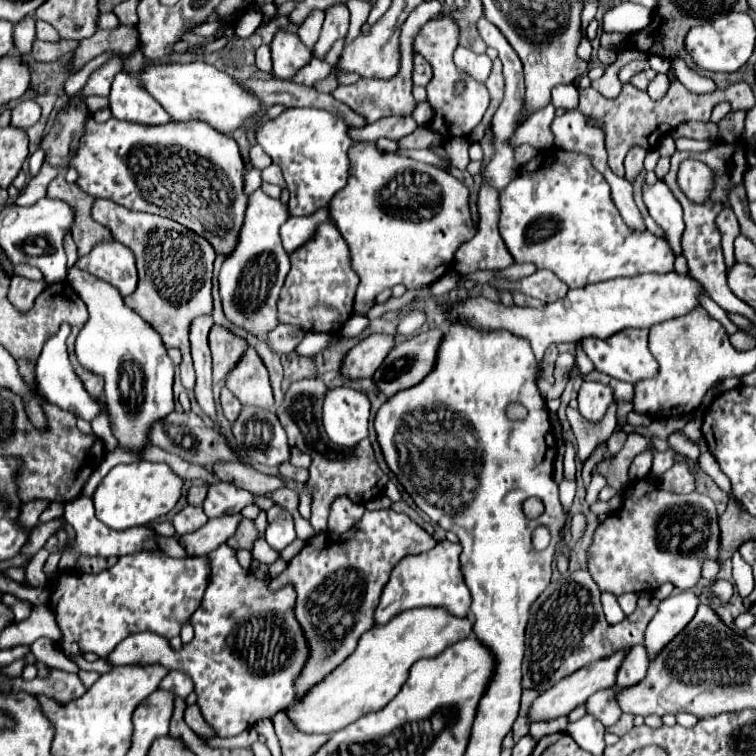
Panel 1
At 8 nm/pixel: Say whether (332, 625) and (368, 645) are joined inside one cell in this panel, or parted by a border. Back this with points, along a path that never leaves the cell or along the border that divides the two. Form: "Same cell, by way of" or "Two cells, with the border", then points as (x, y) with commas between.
Two cells, with the border (333, 671), (349, 655), (353, 654), (361, 635), (370, 631), (374, 626)

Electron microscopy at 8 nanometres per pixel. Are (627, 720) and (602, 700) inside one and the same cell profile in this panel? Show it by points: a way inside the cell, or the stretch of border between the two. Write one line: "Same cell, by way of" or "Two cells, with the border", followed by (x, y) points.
Two cells, with the border (606, 728), (609, 728), (611, 727), (611, 725), (614, 725), (620, 719), (622, 713)

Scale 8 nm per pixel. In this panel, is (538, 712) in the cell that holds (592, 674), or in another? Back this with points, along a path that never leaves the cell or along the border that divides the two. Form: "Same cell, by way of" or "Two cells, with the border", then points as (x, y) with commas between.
Same cell, by way of (544, 712)

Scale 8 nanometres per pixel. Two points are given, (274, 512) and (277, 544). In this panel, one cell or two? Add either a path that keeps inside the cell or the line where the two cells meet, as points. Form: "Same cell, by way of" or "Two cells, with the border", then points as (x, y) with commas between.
Same cell, by way of (276, 528)

